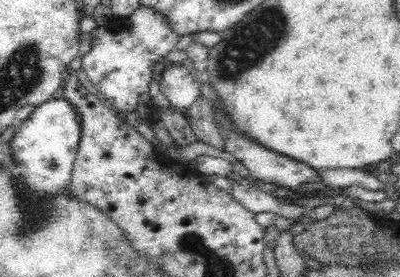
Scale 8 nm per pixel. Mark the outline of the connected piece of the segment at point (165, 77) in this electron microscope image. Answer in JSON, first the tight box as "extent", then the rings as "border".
{"extent":[159,62,199,113],"border":[[[166,62],[164,68],[159,80],[161,92],[172,107],[184,113],[199,99],[199,84],[181,63]]]}

